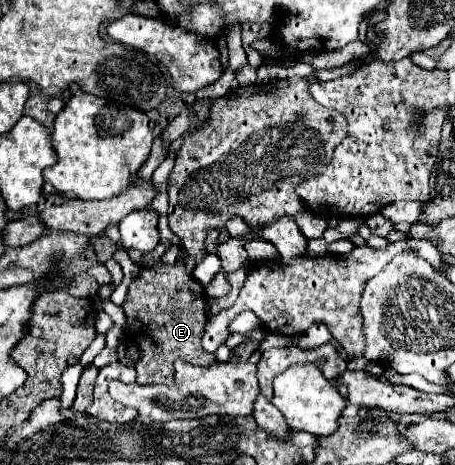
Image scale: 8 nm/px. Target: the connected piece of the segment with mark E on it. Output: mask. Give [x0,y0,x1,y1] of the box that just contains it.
[122,248,216,384]

